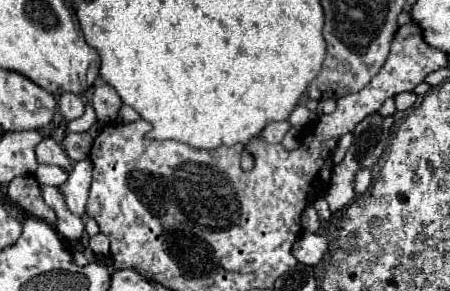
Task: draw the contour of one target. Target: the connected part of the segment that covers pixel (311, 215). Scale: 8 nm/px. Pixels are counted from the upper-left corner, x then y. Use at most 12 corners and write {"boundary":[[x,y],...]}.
{"boundary":[[313,204],[301,216],[305,232],[317,232],[319,216]]}

